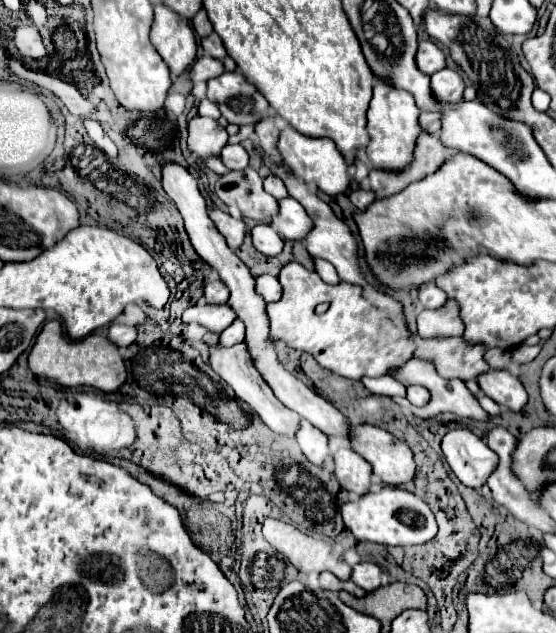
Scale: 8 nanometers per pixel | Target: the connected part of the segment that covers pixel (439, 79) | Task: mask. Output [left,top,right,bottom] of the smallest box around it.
[432,68,466,102]

